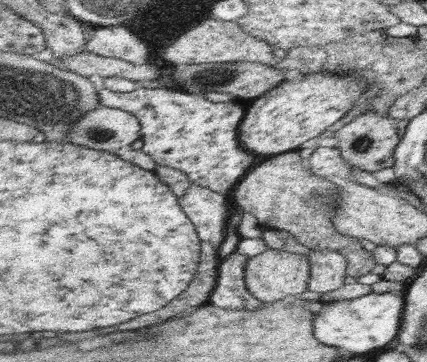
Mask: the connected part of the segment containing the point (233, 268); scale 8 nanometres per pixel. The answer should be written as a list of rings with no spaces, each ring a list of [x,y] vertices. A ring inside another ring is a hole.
[[[234,251],[220,260],[219,278],[208,303],[223,307],[224,309],[258,310],[265,302],[248,291],[245,282],[245,267],[248,256]]]

